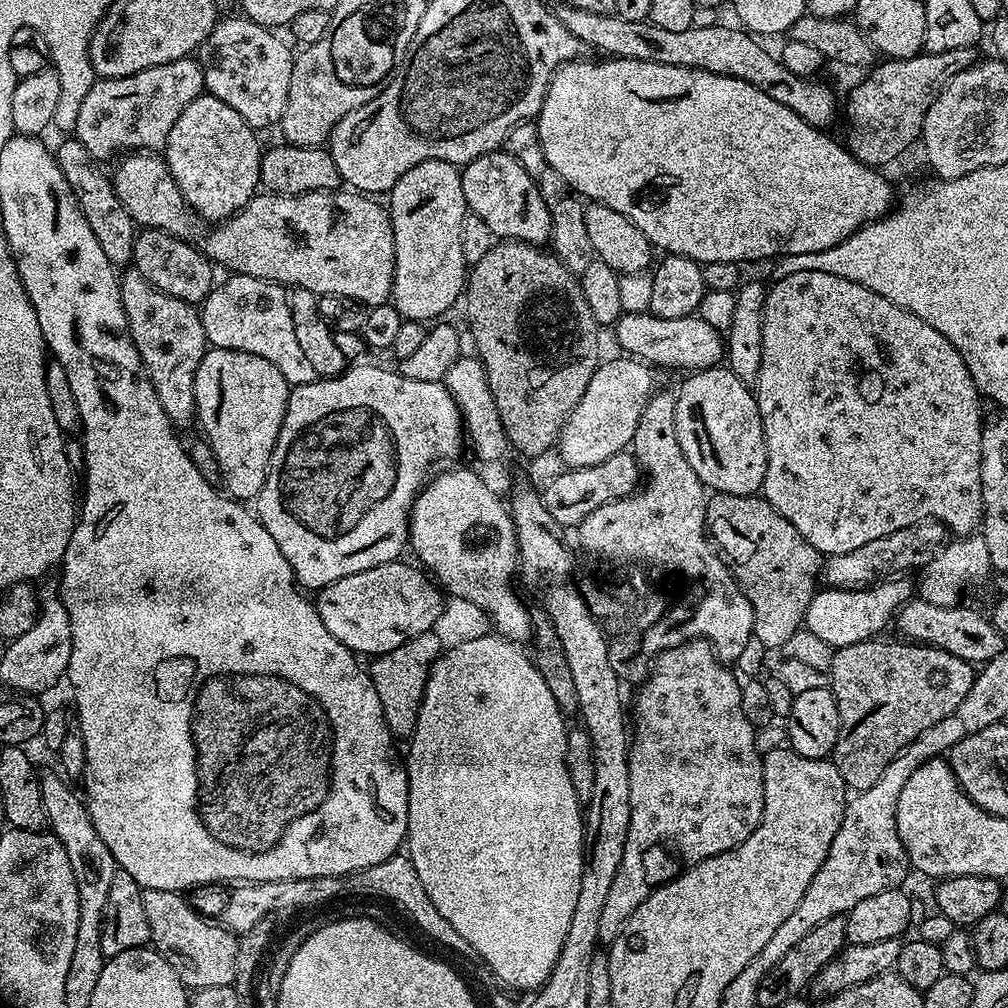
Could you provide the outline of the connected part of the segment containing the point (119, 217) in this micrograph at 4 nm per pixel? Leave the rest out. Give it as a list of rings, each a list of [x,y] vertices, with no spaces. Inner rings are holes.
[[[75,138],[64,141],[58,150],[55,149],[54,155],[67,184],[70,185],[75,194],[83,217],[90,223],[94,236],[98,238],[98,246],[105,251],[106,258],[109,258],[113,267],[127,267],[132,261],[133,246],[138,228],[131,214],[122,206],[111,177],[100,170],[101,165]]]

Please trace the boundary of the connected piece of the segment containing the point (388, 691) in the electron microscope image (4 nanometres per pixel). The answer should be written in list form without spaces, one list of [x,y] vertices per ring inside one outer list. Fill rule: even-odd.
[[[430,631],[404,643],[398,650],[387,652],[371,661],[372,666],[369,666],[368,673],[382,705],[383,720],[395,739],[407,739],[416,729],[425,686],[432,672],[430,666],[443,648],[438,636]]]

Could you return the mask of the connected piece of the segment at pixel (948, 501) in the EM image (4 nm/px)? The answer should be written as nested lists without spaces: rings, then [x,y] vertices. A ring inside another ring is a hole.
[[[798,270],[789,276],[780,276],[773,288],[764,293],[764,309],[762,309],[762,370],[758,370],[758,378],[754,385],[756,405],[764,427],[766,442],[766,478],[762,495],[771,502],[774,510],[814,546],[825,557],[838,554],[850,554],[850,550],[858,550],[858,546],[866,546],[866,542],[874,542],[874,538],[886,538],[886,534],[894,534],[894,530],[902,530],[906,526],[914,526],[923,520],[933,518],[940,521],[949,533],[957,537],[965,537],[975,533],[981,527],[984,518],[982,502],[982,419],[980,420],[980,404],[982,397],[974,386],[974,378],[970,378],[970,370],[966,370],[966,362],[934,326],[922,322],[910,310],[902,310],[902,306],[894,306],[882,294],[874,294],[874,290],[866,290],[866,286],[858,286],[858,282],[850,282],[846,278],[838,278],[834,274],[822,274],[822,270]]]

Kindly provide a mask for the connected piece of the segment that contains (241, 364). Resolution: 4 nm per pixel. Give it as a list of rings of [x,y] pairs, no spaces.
[[[209,347],[198,366],[196,381],[192,383],[196,391],[195,415],[198,420],[200,416],[200,424],[205,432],[203,435],[213,448],[214,457],[221,468],[223,491],[233,500],[255,501],[266,482],[270,458],[274,454],[274,446],[278,442],[288,405],[290,383],[288,384],[284,374],[281,368],[266,362],[266,358],[258,358],[258,354],[239,352],[233,348]]]

